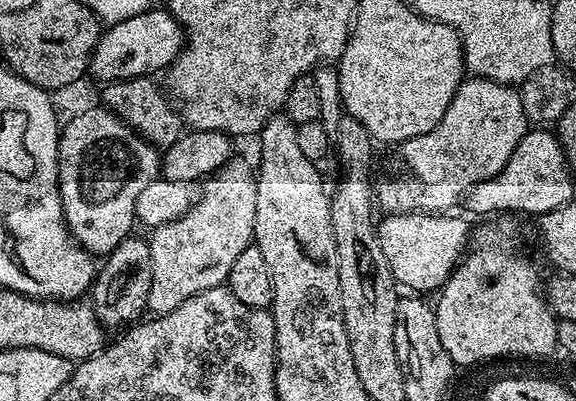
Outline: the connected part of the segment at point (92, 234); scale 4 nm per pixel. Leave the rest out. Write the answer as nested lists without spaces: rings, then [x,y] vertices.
[[[95,105],[90,107],[87,111],[82,111],[79,115],[74,115],[70,120],[65,120],[64,126],[61,128],[58,137],[58,188],[62,194],[62,208],[64,209],[64,217],[66,218],[66,227],[70,230],[71,235],[74,237],[75,243],[79,247],[90,252],[95,257],[105,257],[111,251],[116,249],[116,245],[120,245],[120,241],[131,238],[133,227],[136,227],[136,220],[134,218],[134,210],[136,209],[136,197],[140,197],[144,187],[148,185],[148,181],[159,178],[160,175],[160,151],[154,144],[149,143],[146,138],[133,131],[128,124],[111,113],[107,107]]]

